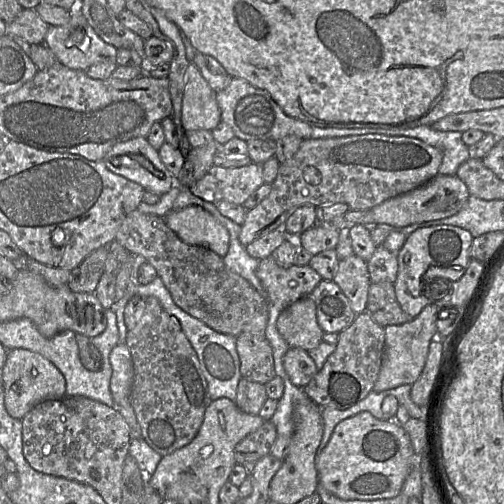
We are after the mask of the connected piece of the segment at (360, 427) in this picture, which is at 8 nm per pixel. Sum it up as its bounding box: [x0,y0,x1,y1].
[316,412,415,500]

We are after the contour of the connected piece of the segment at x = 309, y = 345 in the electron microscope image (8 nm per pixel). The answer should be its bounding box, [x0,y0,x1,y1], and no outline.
[276,296,324,351]

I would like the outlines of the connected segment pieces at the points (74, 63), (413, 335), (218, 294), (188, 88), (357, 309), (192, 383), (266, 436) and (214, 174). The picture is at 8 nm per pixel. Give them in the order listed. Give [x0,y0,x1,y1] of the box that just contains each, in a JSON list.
[[45,11,118,71],[373,304,440,392],[115,209,269,338],[181,63,221,131],[332,254,371,315],[124,295,212,456],[235,421,277,464],[190,162,263,205]]

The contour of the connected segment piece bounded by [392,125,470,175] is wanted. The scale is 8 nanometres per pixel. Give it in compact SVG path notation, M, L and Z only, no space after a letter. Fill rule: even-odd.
M393 125L402 136L422 140L442 152L443 158L438 170L439 175L456 175L459 166L470 159L469 148L462 141L462 132L438 131L430 126L408 127Z

